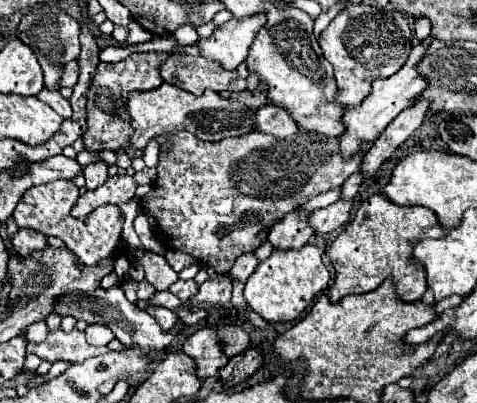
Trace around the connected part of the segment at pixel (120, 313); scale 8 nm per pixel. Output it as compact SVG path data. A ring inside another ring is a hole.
M119 286L109 288L109 290L97 288L97 290L85 292L85 294L83 292L67 294L67 296L57 300L55 312L59 316L67 316L69 314L75 320L85 320L87 324L105 324L105 326L109 326L115 332L115 336L117 336L117 340L121 344L125 344L125 346L139 346L141 350L145 350L145 354L151 354L151 352L157 352L157 350L165 350L179 336L179 332L185 328L185 324L181 320L177 324L177 328L167 330L167 332L161 330L159 322L153 316L149 316L145 310L139 310L135 304L131 304L125 298L125 294L123 294L123 290Z

